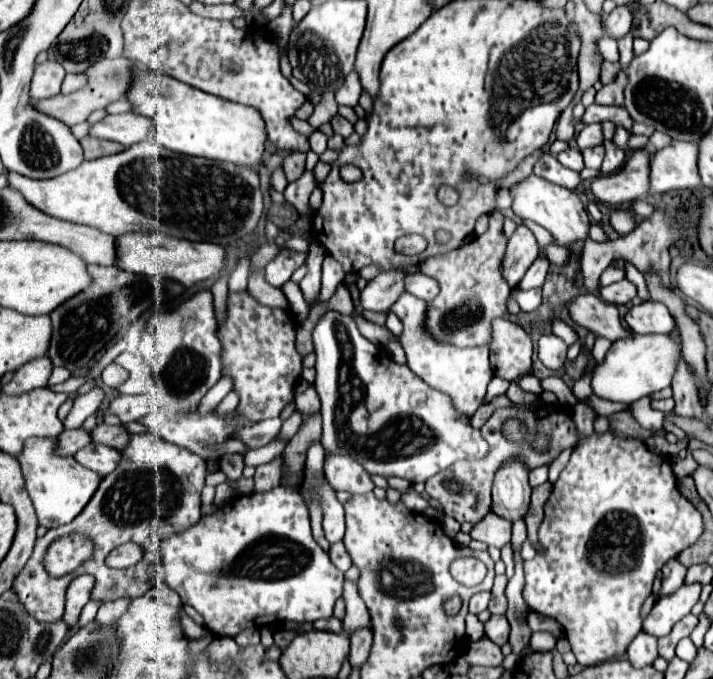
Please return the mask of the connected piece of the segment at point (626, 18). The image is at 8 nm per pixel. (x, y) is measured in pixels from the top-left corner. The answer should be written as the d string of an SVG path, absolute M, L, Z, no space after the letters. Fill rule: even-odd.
M616 6L608 16L606 16L606 32L612 38L624 36L632 28L632 12L626 6Z

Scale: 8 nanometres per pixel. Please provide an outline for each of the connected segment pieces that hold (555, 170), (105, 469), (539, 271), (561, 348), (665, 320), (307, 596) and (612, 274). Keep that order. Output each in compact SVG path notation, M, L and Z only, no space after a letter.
M544 152L542 158L534 164L534 174L540 176L540 178L546 178L546 180L552 182L552 184L564 186L564 188L568 188L568 190L574 190L574 188L582 182L582 178L580 178L578 172L564 168L564 166L556 160L556 156L552 156L550 152Z
M90 444L82 450L76 452L74 456L82 466L98 472L100 476L106 476L110 472L114 472L114 468L118 466L120 458L122 458L122 452L120 450L114 450L110 446L104 446L104 444Z
M536 258L536 260L532 262L532 266L528 268L528 272L524 274L522 282L520 282L522 290L534 288L534 286L542 286L542 284L544 284L544 276L546 276L548 268L550 268L550 262L548 262L546 258Z
M546 334L538 340L538 358L544 362L546 368L556 370L564 364L566 360L566 344L554 336L554 334Z
M654 300L632 306L624 320L636 334L670 334L674 330L674 318L670 310Z
M278 486L274 490L270 490L270 510L248 510L248 506L244 508L244 502L242 502L242 508L238 510L238 504L236 504L236 510L216 510L214 514L210 516L204 516L200 518L198 524L194 524L194 528L188 528L186 532L178 534L178 536L170 536L166 538L162 544L160 544L160 554L164 558L164 572L162 572L162 578L164 582L180 596L182 604L188 604L192 606L194 610L198 610L202 616L204 616L204 626L214 632L216 636L236 636L242 628L260 628L260 626L266 626L266 624L276 624L280 620L294 620L294 622L314 622L318 618L330 618L332 616L332 610L334 610L334 602L342 596L342 582L344 582L344 572L340 572L330 556L316 544L316 540L312 538L312 530L310 530L310 514L308 514L308 508L302 500L302 496L298 492L292 492L292 490L286 490L284 486Z
M608 266L608 268L602 272L602 276L600 276L600 286L610 286L610 284L614 284L614 282L620 282L622 278L624 278L624 272L622 272L622 270L616 270L616 268Z

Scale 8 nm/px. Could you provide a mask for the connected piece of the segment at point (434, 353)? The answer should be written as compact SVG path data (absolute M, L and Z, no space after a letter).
M404 292L402 298L396 300L392 306L392 312L402 320L404 332L400 336L400 344L406 352L406 366L418 374L426 384L430 384L436 390L442 390L454 398L454 404L458 412L472 416L486 398L486 388L488 382L492 380L494 372L488 360L488 346L474 346L474 348L458 348L454 344L440 342L432 338L426 332L426 312L428 312L428 302L416 298L414 294Z

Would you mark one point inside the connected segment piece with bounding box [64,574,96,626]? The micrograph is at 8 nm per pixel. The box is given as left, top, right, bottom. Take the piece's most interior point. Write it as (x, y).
(80, 590)

